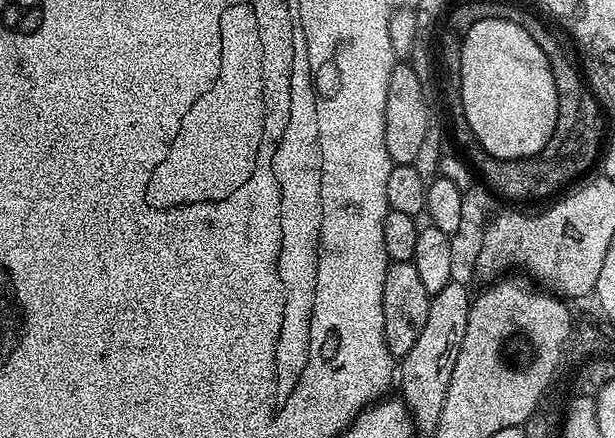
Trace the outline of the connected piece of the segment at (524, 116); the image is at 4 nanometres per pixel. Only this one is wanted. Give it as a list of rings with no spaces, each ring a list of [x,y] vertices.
[[[486,18],[477,24],[470,26],[462,35],[463,47],[457,51],[459,68],[457,77],[459,80],[459,99],[463,101],[463,115],[467,121],[468,128],[477,136],[477,140],[495,158],[532,158],[534,154],[542,154],[545,147],[551,142],[551,137],[557,124],[559,115],[559,88],[553,80],[553,72],[549,60],[545,56],[543,49],[533,40],[531,32],[523,26],[518,26],[515,22],[510,22],[507,18]]]

